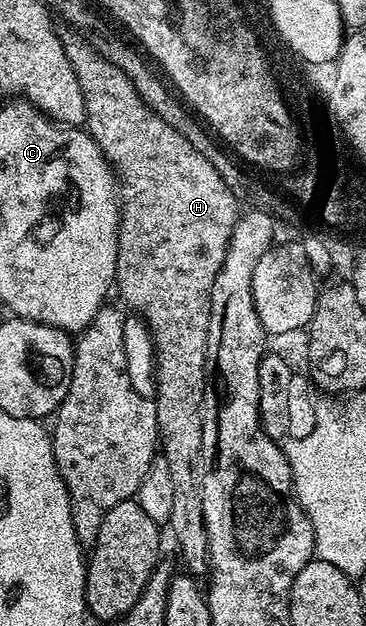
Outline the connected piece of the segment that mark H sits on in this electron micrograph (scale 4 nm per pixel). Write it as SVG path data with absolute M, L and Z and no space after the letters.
M64 42L64 51L84 93L84 117L89 136L104 153L112 167L118 187L120 227L114 290L136 314L144 317L152 346L156 349L156 428L158 446L166 464L170 464L174 512L167 525L176 537L180 558L196 576L208 572L208 537L202 516L200 487L200 449L202 448L202 412L204 411L204 361L210 328L210 300L214 280L222 268L226 248L242 206L236 203L233 187L219 175L206 157L198 153L174 128L144 102L135 84L113 62L98 56L84 42Z

